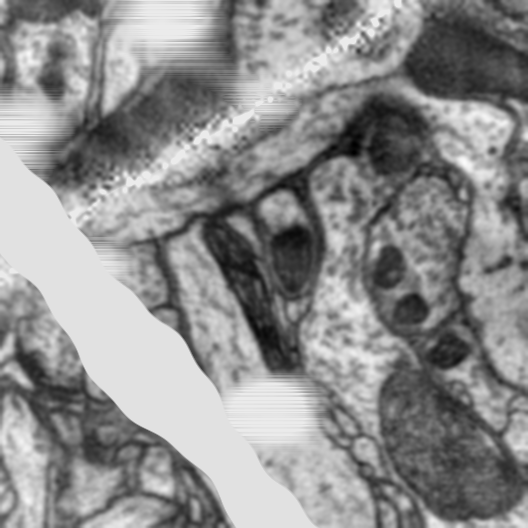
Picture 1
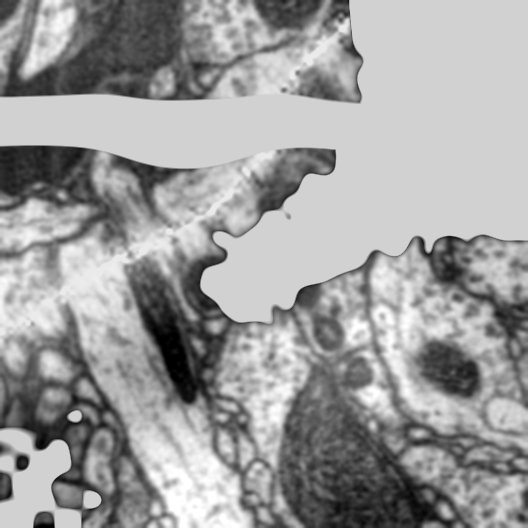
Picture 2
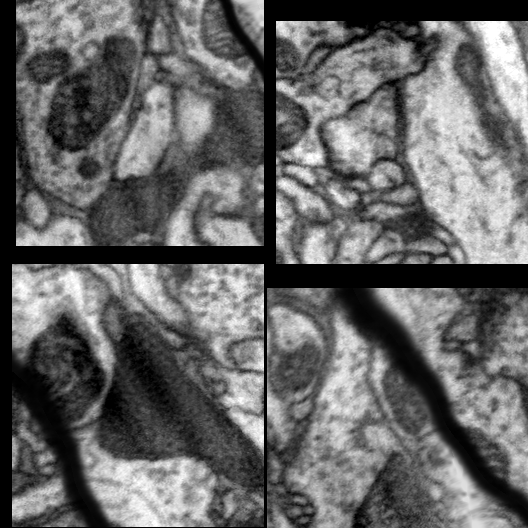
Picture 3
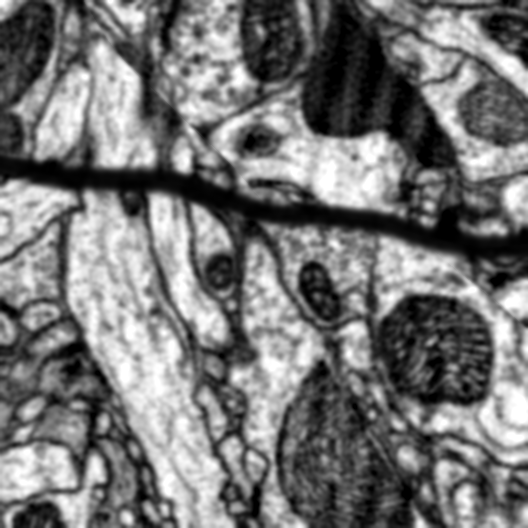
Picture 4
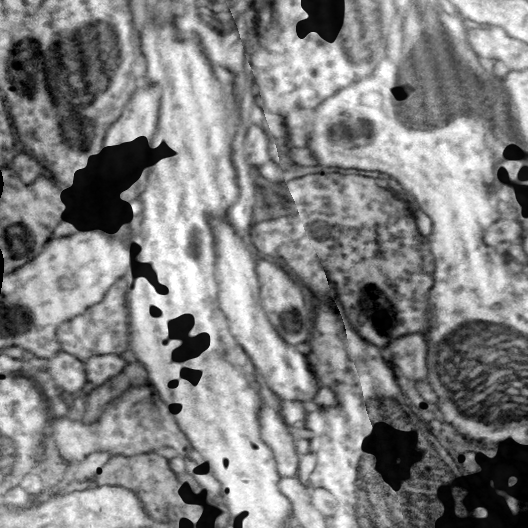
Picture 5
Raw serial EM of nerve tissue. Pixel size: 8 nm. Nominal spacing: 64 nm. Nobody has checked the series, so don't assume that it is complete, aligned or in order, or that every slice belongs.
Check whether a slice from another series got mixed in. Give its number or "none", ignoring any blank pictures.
none

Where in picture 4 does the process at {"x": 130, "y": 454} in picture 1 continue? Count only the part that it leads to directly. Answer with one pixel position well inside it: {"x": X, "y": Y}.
{"x": 73, "y": 428}

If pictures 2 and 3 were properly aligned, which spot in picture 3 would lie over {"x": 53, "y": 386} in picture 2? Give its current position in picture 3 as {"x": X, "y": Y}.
{"x": 394, "y": 225}

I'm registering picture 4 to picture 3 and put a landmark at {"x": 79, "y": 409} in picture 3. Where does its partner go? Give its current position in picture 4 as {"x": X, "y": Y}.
{"x": 289, "y": 77}

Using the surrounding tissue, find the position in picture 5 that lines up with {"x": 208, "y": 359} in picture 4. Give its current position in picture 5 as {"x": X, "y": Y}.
{"x": 280, "y": 400}

